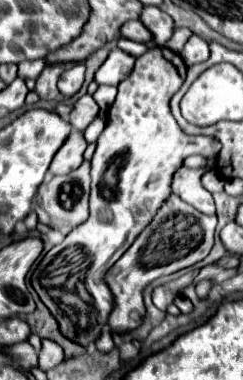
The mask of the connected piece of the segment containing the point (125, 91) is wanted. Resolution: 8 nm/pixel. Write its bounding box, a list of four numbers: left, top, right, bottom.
[32,47,220,347]

